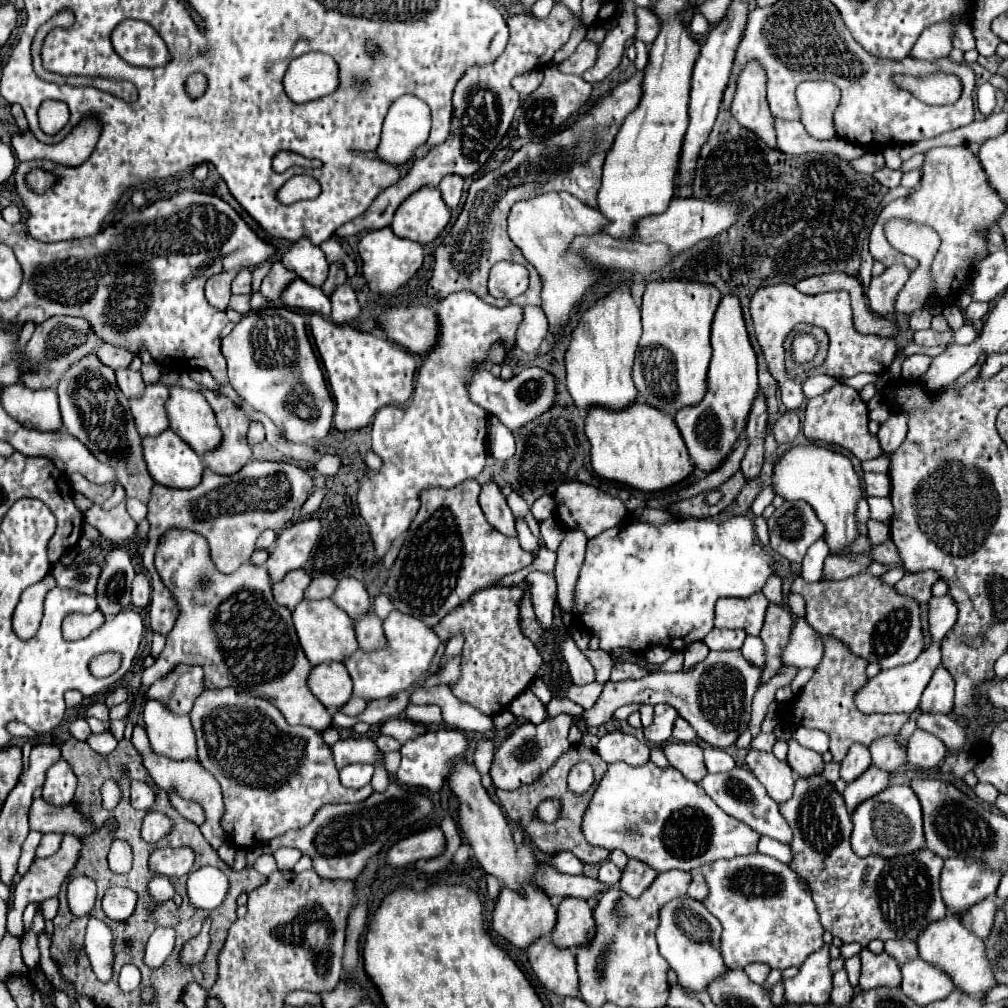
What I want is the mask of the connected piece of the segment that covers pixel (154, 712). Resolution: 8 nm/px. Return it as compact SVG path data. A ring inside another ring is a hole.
M149 699L145 703L145 729L155 753L169 759L195 759L195 733L189 715L173 713L165 703Z

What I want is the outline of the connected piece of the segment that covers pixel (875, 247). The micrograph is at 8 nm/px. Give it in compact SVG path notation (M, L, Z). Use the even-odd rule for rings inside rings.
M965 145L961 147L935 147L925 153L925 161L921 165L921 183L909 197L901 201L891 201L877 217L877 223L871 231L869 249L871 255L877 261L883 261L887 267L893 263L903 263L913 271L919 263L917 259L899 253L895 247L889 245L889 241L883 235L883 223L893 217L903 217L915 223L923 223L933 227L941 237L941 247L933 259L931 271L935 275L935 295L943 299L945 295L953 295L961 289L961 285L971 277L971 267L967 261L971 257L983 259L987 255L987 241L979 235L981 231L987 231L989 225L997 223L997 217L1003 213L1005 203L1001 203L1001 197L997 191L989 185L985 169L981 169L981 163L977 161L977 155L973 155Z

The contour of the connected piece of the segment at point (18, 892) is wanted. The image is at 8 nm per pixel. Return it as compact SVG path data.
M65 835L65 839L63 839L63 843L61 843L57 853L53 853L47 859L35 859L35 863L29 869L29 873L23 875L21 881L13 889L13 901L11 901L11 907L9 907L9 913L7 913L7 931L11 935L21 935L21 913L23 913L27 903L43 901L43 899L49 899L49 897L57 897L59 887L63 885L63 881L69 877L69 873L73 871L73 867L79 861L81 849L83 849L83 841L79 841L77 837Z

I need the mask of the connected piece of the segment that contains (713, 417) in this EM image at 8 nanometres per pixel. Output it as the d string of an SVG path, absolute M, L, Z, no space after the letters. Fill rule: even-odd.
M723 297L713 325L711 325L711 347L713 357L709 365L709 391L705 401L695 407L681 409L675 415L675 423L685 439L689 455L697 469L711 473L729 457L739 437L745 433L747 415L757 397L757 357L749 343L741 305L737 297Z

